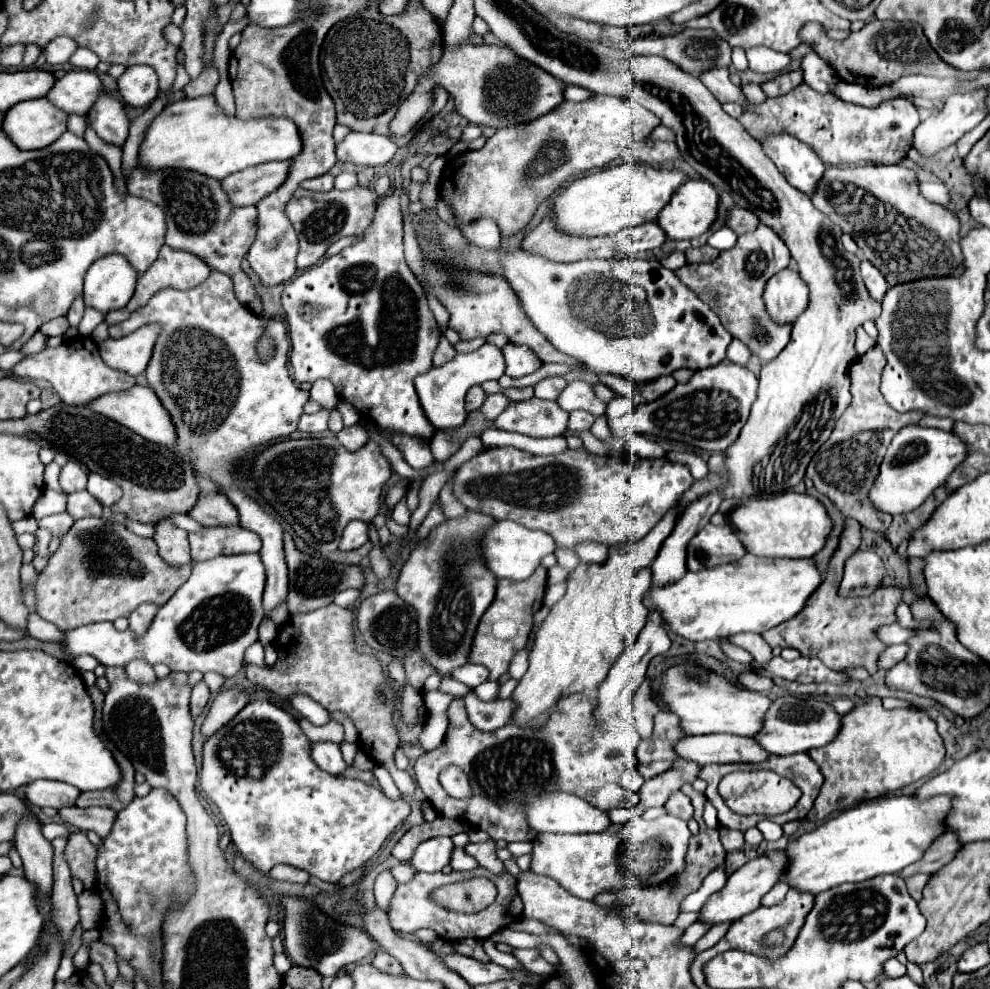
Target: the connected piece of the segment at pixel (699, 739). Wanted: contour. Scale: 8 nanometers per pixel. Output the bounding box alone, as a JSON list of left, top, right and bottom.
[673,734,771,766]

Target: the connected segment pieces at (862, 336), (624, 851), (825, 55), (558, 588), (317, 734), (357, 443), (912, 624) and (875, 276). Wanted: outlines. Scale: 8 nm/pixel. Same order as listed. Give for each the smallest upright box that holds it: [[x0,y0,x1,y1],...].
[[855,328,875,358],[531,816,691,900],[801,20,959,86],[545,582,565,608],[298,718,343,742],[337,424,369,452],[897,602,930,628],[861,260,889,300]]

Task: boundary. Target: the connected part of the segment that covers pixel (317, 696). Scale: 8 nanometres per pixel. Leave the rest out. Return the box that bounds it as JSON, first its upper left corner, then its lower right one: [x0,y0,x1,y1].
[247,604,415,794]

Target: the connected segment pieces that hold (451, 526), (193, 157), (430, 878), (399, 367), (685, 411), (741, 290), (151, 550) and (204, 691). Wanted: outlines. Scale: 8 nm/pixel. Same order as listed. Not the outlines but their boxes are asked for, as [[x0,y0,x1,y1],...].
[[393,512,497,678],[137,96,301,180],[389,866,523,942],[283,184,441,440],[629,358,759,452],[677,224,791,362],[35,518,191,630],[191,680,209,716]]

